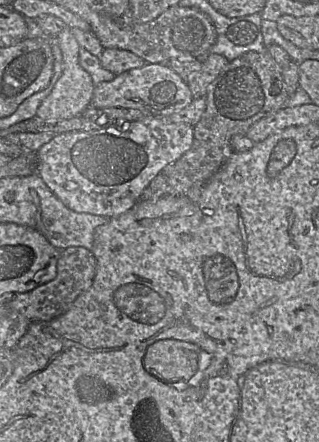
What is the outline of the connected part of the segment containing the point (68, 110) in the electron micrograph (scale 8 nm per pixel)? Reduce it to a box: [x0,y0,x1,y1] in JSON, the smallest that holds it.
[36,26,94,120]

